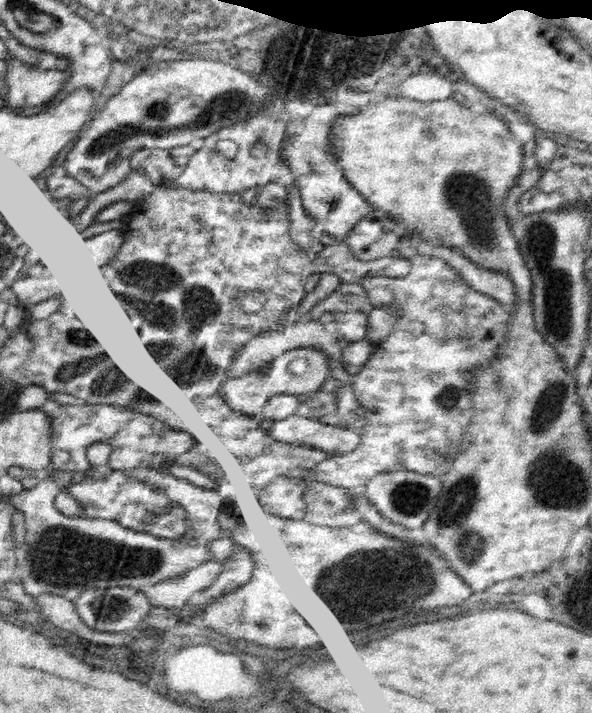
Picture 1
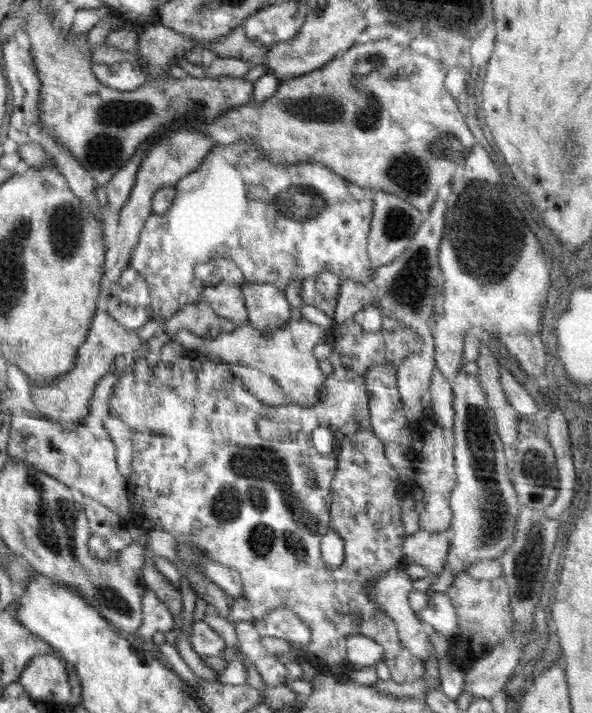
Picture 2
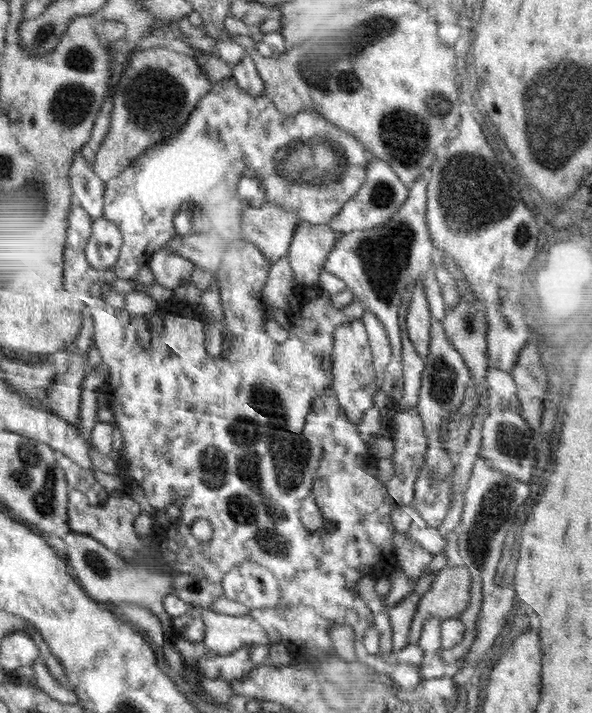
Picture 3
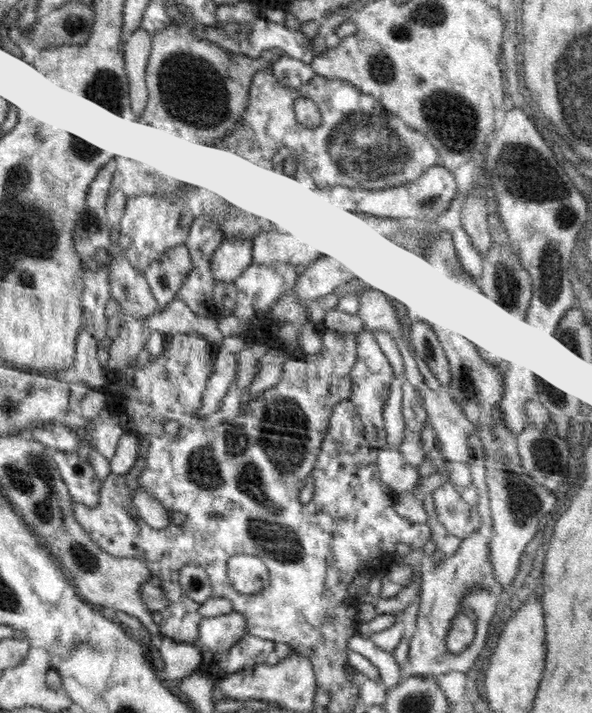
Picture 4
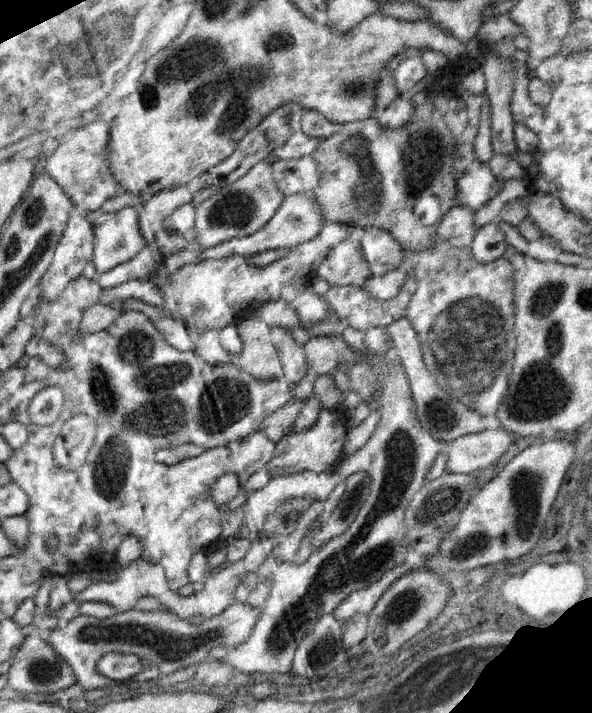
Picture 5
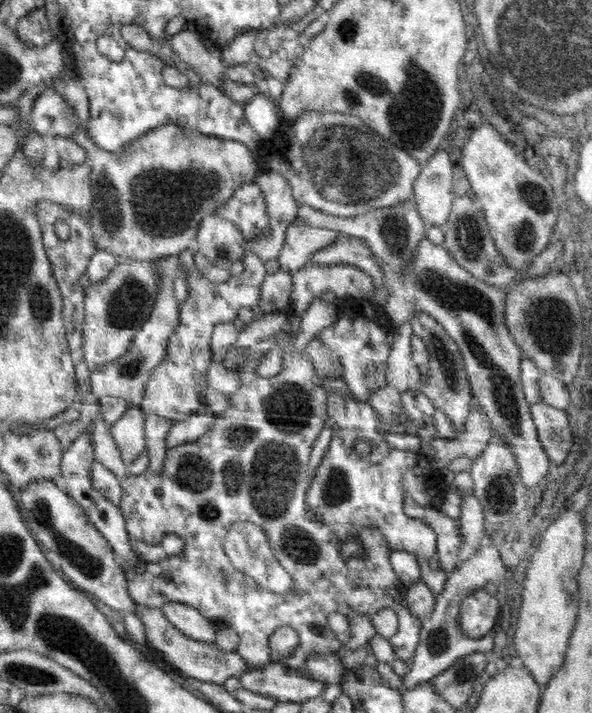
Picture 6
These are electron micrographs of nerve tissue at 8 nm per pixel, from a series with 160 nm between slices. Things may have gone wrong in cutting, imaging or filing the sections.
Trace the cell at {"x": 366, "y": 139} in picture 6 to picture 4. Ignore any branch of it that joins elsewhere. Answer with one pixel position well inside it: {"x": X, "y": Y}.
{"x": 361, "y": 145}

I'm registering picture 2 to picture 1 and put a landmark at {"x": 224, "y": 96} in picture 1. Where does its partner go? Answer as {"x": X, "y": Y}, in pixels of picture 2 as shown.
{"x": 24, "y": 475}

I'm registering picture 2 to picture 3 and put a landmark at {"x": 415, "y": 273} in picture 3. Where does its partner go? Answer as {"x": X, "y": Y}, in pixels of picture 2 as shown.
{"x": 442, "y": 304}

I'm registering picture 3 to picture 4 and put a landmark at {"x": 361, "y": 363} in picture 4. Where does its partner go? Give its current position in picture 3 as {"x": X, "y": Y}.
{"x": 345, "y": 342}

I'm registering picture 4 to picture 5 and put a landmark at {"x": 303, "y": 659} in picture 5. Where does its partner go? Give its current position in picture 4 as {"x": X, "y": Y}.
{"x": 551, "y": 477}

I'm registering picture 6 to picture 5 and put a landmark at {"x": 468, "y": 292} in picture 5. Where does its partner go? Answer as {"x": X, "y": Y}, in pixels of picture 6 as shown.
{"x": 290, "y": 143}

